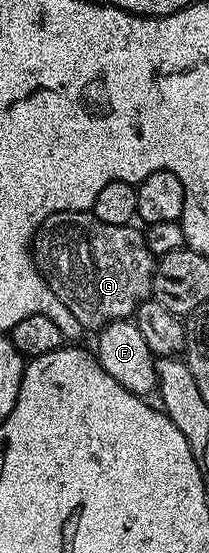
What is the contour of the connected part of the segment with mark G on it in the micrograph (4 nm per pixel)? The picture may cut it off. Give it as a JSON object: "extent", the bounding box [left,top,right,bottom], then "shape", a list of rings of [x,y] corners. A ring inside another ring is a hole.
{"extent":[33,210,157,328],"shape":[[[62,210],[39,225],[33,239],[35,266],[57,296],[60,307],[75,315],[84,328],[102,328],[109,322],[130,319],[136,308],[148,301],[157,258],[149,252],[144,231],[135,229],[134,225],[101,224],[94,213],[85,210]]]}

